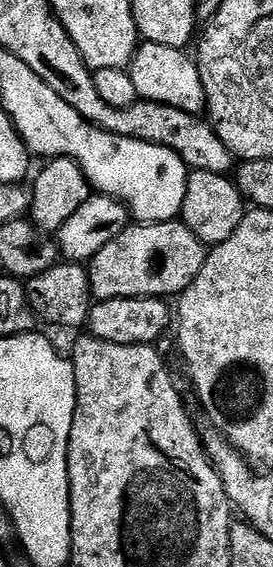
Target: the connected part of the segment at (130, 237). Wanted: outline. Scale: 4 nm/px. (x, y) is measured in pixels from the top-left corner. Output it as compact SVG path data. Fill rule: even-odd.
M182 220L152 225L128 224L121 235L109 239L87 265L91 296L95 301L122 297L174 298L197 279L208 252L208 246L203 245Z

